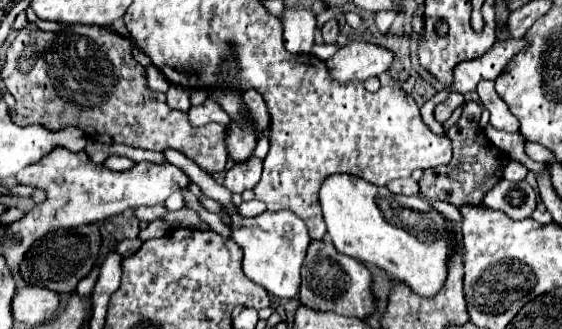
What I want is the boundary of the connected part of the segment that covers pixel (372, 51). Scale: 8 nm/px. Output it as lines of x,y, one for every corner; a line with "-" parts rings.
349,42
347,46
339,48
325,64
331,76
335,76
335,80
339,82
365,82
371,76
383,74
391,66
391,62
393,62
393,52
383,46
377,46
373,42

